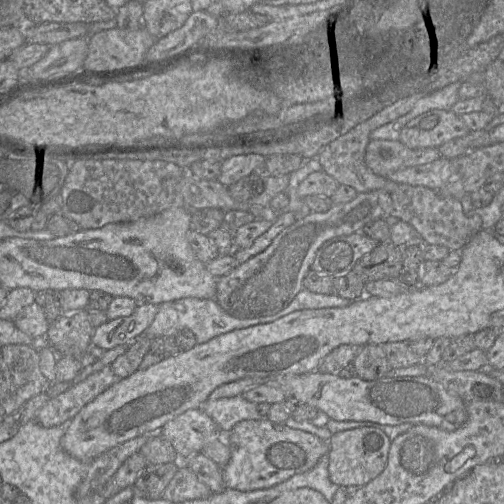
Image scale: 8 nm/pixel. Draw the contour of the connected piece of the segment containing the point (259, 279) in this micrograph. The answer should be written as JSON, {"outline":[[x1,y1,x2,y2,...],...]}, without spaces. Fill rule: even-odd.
{"outline":[[384,190,358,193,350,202,335,204,323,213,307,213,301,220,281,231,272,243,261,253,239,264,229,274,218,278,215,300,231,316,239,319,271,316,287,307,295,296,304,288,303,281,311,270,319,248,328,240,361,232,369,222,390,216,391,197]]}

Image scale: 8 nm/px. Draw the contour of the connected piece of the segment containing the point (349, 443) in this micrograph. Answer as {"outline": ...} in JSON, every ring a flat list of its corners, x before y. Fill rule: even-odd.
{"outline":[[369,426,332,434,327,442,329,444,328,472,330,480,340,487,362,487,367,484,385,469,391,442,382,430]]}

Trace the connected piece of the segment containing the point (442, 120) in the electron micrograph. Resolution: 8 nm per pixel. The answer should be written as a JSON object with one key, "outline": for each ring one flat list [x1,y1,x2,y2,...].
{"outline":[[433,109,410,120,401,130,399,141,411,149,438,148,469,131,452,110]]}

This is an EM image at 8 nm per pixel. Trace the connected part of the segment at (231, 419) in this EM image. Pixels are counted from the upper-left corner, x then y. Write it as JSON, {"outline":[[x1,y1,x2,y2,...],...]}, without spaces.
{"outline":[[241,395,216,400,208,398,201,408,226,434,238,422,262,419,257,411,257,404,246,400]]}

